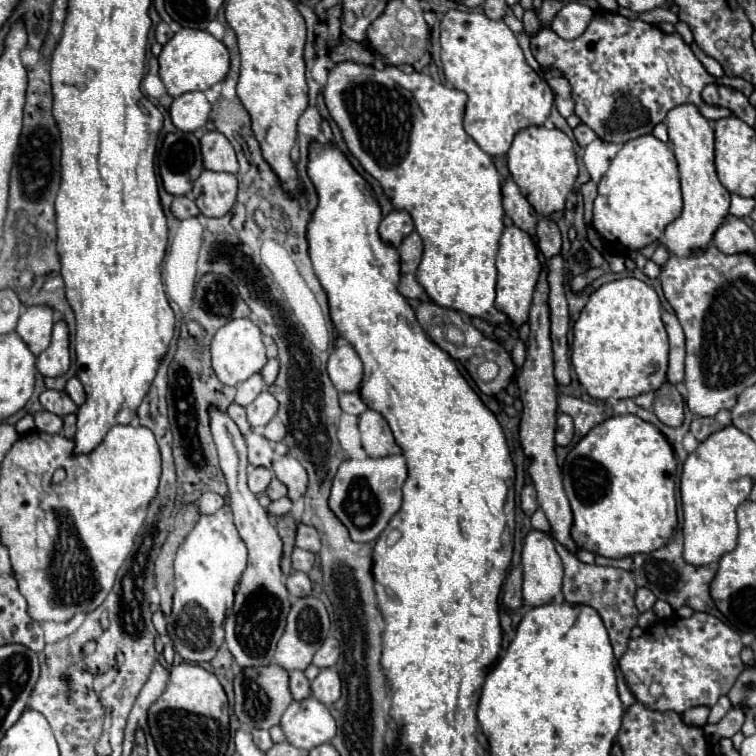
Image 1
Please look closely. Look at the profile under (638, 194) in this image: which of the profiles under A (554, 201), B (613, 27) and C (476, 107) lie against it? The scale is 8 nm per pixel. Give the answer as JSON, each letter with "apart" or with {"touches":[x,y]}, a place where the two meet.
{"A":"apart","B":{"touches":[637,137]},"C":"apart"}

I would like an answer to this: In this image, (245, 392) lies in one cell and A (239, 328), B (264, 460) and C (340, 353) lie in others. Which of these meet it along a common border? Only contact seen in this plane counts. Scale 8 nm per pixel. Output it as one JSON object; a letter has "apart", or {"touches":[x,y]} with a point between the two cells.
{"A":{"touches":[248,378]},"B":"apart","C":"apart"}

